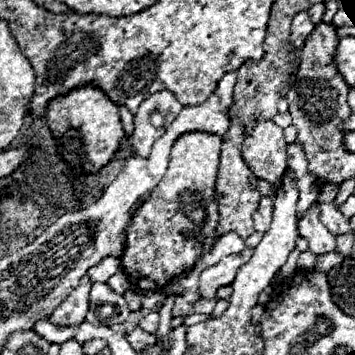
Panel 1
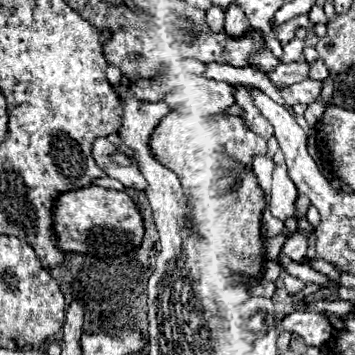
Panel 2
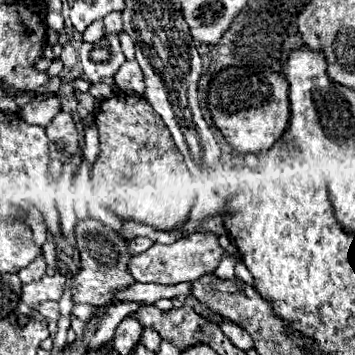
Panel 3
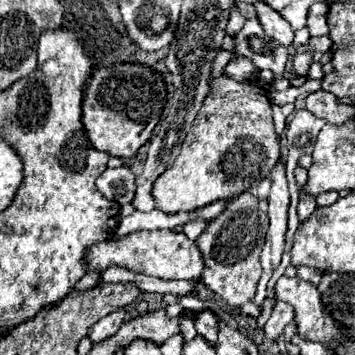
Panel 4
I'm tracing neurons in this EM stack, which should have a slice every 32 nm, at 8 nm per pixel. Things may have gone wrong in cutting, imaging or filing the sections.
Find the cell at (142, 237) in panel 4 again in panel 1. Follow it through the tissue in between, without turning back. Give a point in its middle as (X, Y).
(264, 149)

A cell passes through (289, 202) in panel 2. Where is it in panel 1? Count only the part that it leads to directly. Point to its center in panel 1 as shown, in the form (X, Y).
(213, 279)

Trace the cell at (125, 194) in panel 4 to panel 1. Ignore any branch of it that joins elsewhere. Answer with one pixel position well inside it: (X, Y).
(158, 112)

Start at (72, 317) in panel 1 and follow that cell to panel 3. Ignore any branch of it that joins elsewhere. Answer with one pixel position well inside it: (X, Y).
(112, 24)

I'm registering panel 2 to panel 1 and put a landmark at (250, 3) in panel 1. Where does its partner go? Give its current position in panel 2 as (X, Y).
(56, 22)

